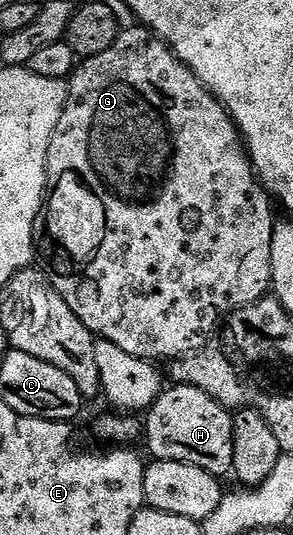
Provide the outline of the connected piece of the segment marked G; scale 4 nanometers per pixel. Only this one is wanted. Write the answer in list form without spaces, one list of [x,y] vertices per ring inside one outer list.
[[[141,25],[125,28],[119,34],[116,45],[112,45],[112,49],[104,49],[104,53],[100,53],[91,59],[82,59],[78,66],[75,67],[73,75],[68,80],[66,104],[62,110],[62,116],[56,125],[56,133],[52,133],[48,145],[46,181],[48,184],[48,198],[44,203],[44,227],[46,223],[47,233],[70,254],[70,259],[54,259],[51,261],[50,267],[48,266],[50,283],[58,290],[60,297],[64,297],[64,301],[68,301],[68,309],[72,309],[72,313],[76,313],[76,317],[80,317],[80,321],[84,321],[84,325],[94,336],[98,339],[112,341],[112,345],[120,345],[120,349],[124,349],[124,353],[145,361],[159,361],[158,359],[173,361],[182,358],[183,355],[195,354],[211,342],[212,336],[219,330],[220,324],[229,316],[231,311],[237,311],[239,307],[247,307],[256,301],[267,298],[272,287],[272,237],[274,236],[274,224],[276,222],[274,211],[270,208],[272,196],[263,187],[262,180],[258,178],[258,172],[254,170],[254,164],[250,161],[250,153],[246,149],[246,143],[243,141],[242,134],[238,131],[238,126],[234,123],[229,111],[210,92],[210,88],[198,80],[196,73],[192,73],[192,69],[188,69],[188,65],[180,62],[173,49],[163,39],[158,38],[150,28]]]

